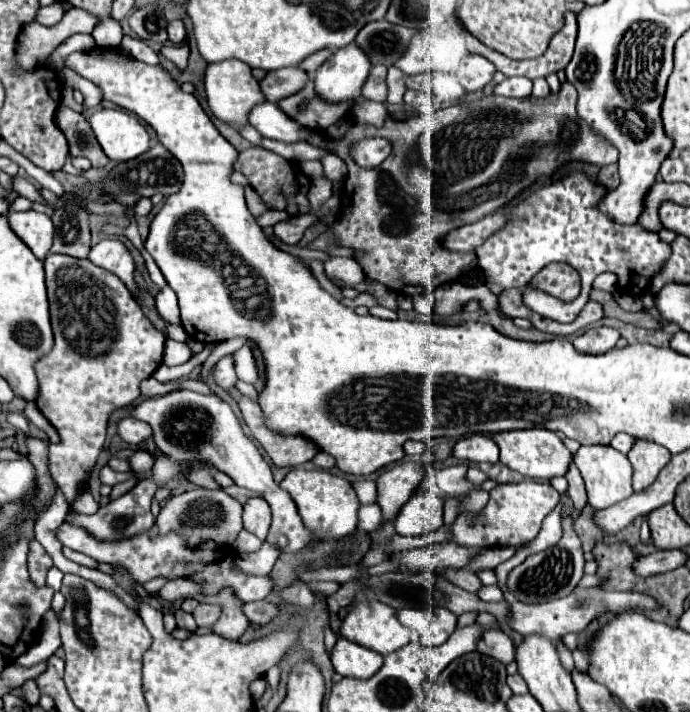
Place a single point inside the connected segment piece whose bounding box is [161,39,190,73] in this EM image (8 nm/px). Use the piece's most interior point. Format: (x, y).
(179, 55)

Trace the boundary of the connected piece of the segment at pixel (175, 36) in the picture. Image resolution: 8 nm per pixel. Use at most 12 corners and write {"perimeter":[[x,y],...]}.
{"perimeter":[[180,19],[168,23],[168,39],[180,45],[186,37]]}

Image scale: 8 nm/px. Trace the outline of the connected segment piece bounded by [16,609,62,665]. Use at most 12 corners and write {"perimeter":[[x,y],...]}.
{"perimeter":[[44,615],[42,633],[16,663],[34,665],[60,647],[58,617]]}

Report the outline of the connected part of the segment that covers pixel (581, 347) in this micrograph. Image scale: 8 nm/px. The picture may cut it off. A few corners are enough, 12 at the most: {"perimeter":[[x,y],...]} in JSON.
{"perimeter":[[612,327],[588,329],[574,339],[580,353],[614,349],[620,333]]}

